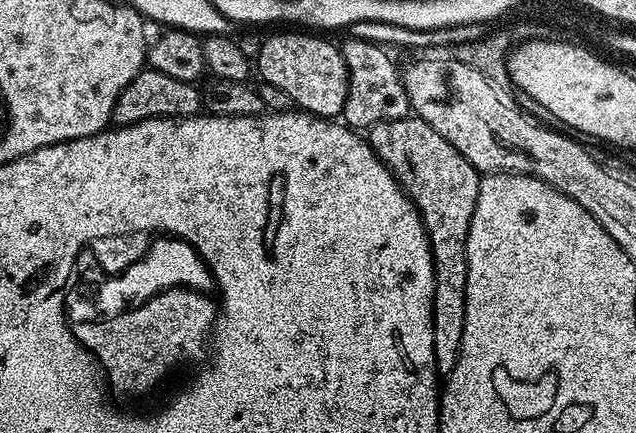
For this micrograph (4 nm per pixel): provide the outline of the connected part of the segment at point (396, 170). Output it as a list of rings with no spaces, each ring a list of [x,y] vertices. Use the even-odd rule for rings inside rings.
[[[416,115],[375,123],[367,131],[367,140],[377,158],[393,172],[401,188],[413,200],[413,206],[420,211],[421,221],[425,224],[435,271],[435,363],[438,374],[447,375],[455,367],[463,343],[463,319],[467,311],[465,240],[471,227],[471,215],[475,215],[481,177],[477,168],[467,163],[467,159],[439,135],[439,131]]]

